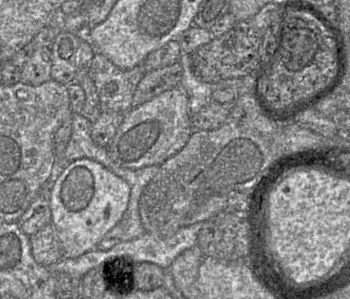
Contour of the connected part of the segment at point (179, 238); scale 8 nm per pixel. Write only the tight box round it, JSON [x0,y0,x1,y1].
[107,222,204,270]

